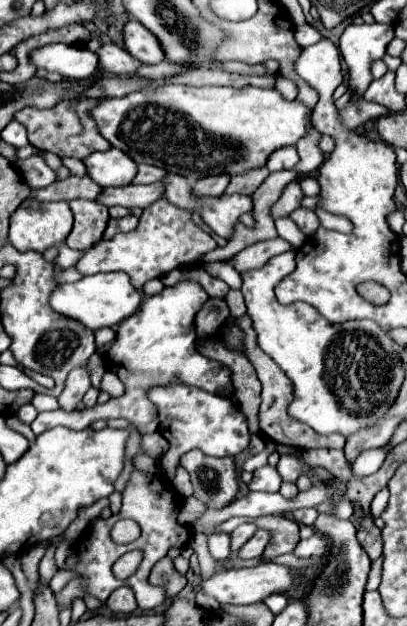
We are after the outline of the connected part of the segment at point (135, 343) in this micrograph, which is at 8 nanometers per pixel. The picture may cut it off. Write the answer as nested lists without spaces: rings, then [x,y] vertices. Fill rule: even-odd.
[[[180,281],[174,287],[164,287],[162,293],[144,299],[140,311],[136,311],[132,317],[124,319],[118,325],[116,343],[108,351],[108,365],[126,385],[126,395],[118,399],[110,399],[108,403],[96,405],[92,409],[82,409],[82,411],[56,409],[48,413],[38,413],[38,417],[30,425],[32,431],[40,435],[58,425],[64,425],[68,429],[88,429],[90,423],[98,419],[108,421],[114,417],[124,417],[142,435],[146,435],[146,433],[158,431],[158,411],[146,397],[148,387],[184,383],[184,385],[196,385],[210,393],[218,393],[220,389],[232,391],[230,371],[218,361],[212,361],[200,355],[194,345],[196,341],[194,317],[206,301],[208,301],[208,293],[196,281]]]

